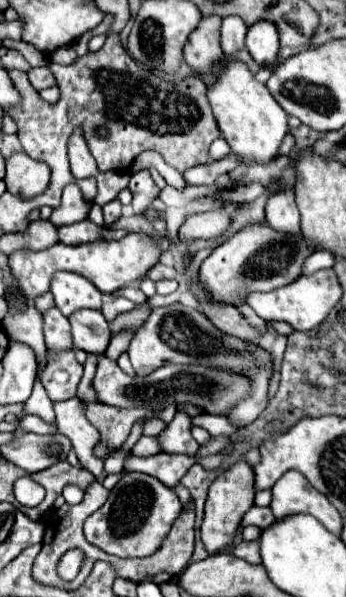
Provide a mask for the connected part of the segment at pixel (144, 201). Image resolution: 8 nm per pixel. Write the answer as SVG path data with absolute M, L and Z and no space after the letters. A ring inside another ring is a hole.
M149 170L133 172L131 174L131 182L129 182L129 190L133 192L131 206L133 206L135 214L143 214L149 208L149 202L159 194L159 188L151 180Z

